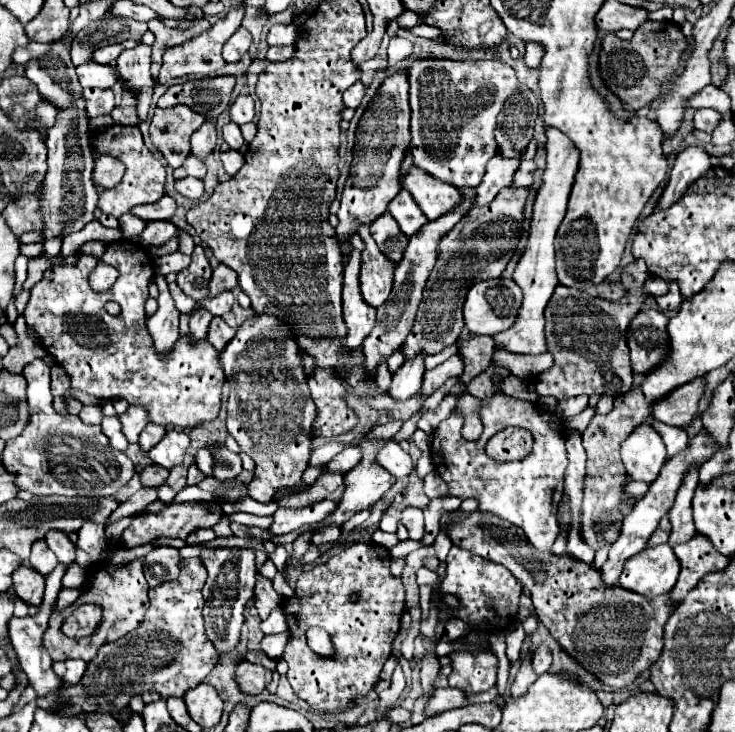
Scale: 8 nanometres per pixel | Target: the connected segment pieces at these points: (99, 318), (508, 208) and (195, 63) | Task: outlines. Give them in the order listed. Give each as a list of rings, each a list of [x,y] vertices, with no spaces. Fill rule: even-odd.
[[[129,240],[111,242],[101,260],[81,254],[73,266],[47,270],[31,288],[25,320],[41,336],[43,348],[55,356],[57,364],[71,376],[71,394],[87,392],[103,400],[125,398],[133,406],[143,406],[149,422],[195,428],[217,418],[221,408],[225,374],[217,362],[219,352],[207,340],[191,342],[189,334],[179,338],[167,354],[155,350],[145,316],[151,278],[153,262],[141,244]],[[97,262],[111,264],[119,272],[117,282],[107,292],[93,292],[89,288],[89,272]],[[107,300],[117,302],[123,312],[119,316],[107,314],[103,308]]]
[[[509,186],[507,190],[501,190],[495,196],[495,202],[489,202],[481,208],[473,206],[461,218],[461,222],[451,232],[447,232],[449,238],[443,238],[439,244],[439,262],[435,264],[429,276],[429,284],[419,304],[415,326],[405,340],[405,358],[411,358],[421,350],[427,354],[437,354],[445,346],[457,342],[463,330],[461,306],[467,296],[467,290],[479,280],[501,278],[513,252],[517,250],[527,196],[529,188]]]
[[[231,10],[223,20],[219,20],[217,24],[211,26],[209,32],[203,32],[201,36],[181,44],[181,46],[173,46],[163,54],[163,68],[159,72],[159,82],[161,84],[169,84],[175,78],[181,76],[193,76],[193,74],[215,74],[217,70],[221,70],[223,66],[227,66],[227,62],[223,62],[221,50],[223,44],[237,32],[237,28],[241,26],[241,18],[243,18],[243,10]]]

